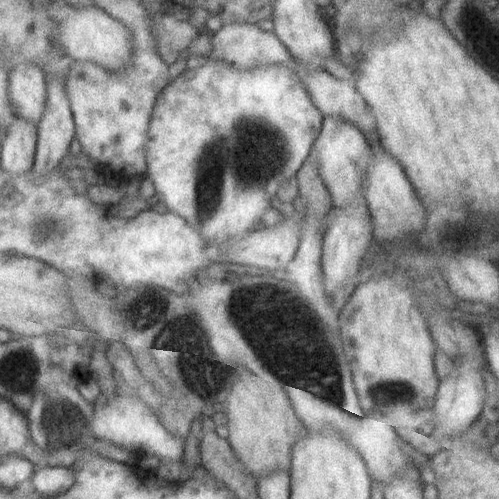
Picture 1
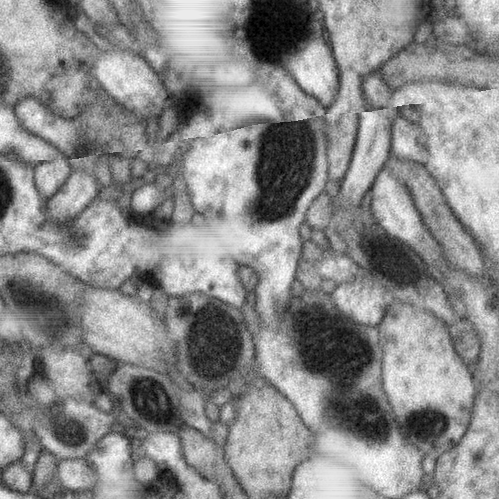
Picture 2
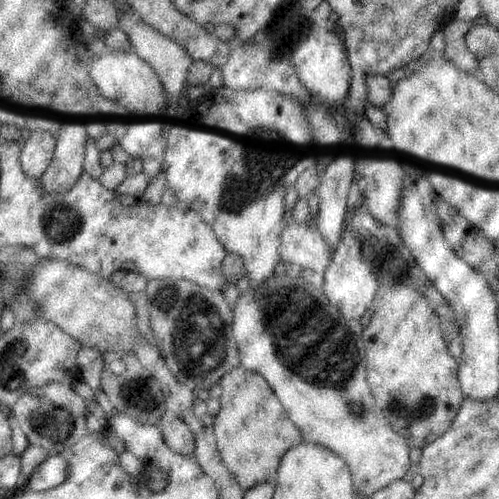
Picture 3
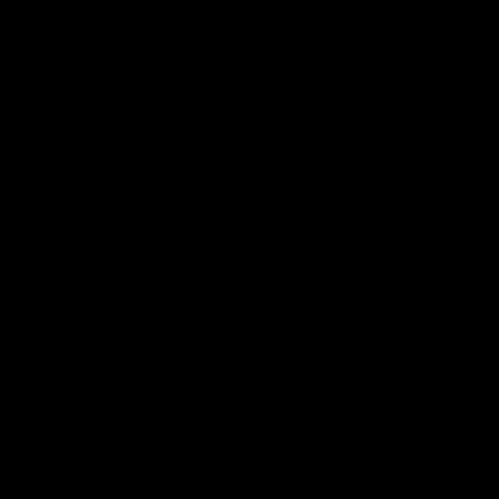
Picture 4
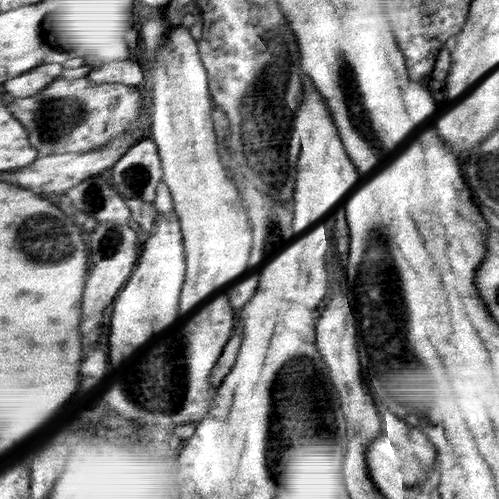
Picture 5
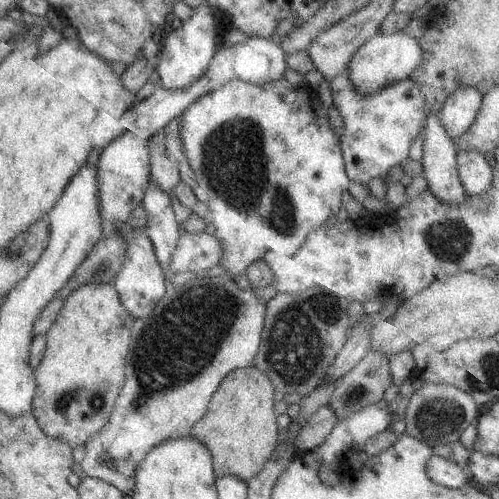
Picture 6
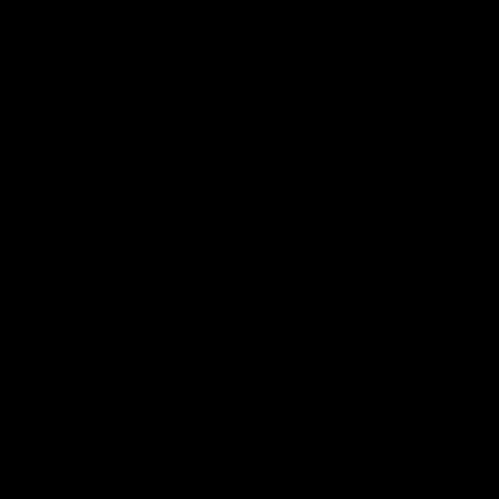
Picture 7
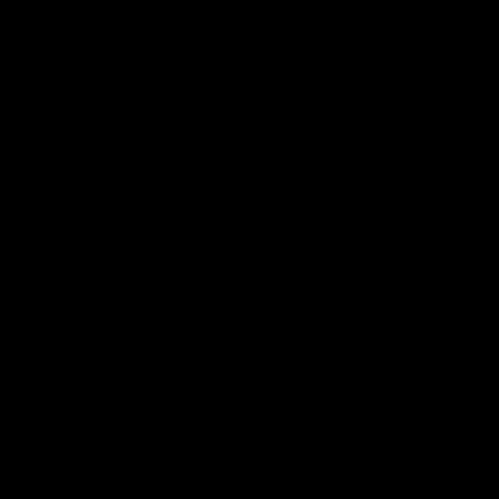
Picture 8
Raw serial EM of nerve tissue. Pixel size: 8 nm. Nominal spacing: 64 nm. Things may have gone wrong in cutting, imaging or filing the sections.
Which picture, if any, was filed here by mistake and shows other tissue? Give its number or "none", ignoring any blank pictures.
5

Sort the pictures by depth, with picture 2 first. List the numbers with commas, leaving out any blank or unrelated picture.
2, 3, 6, 1

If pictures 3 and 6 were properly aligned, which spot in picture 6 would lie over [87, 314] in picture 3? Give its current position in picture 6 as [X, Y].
[422, 334]

